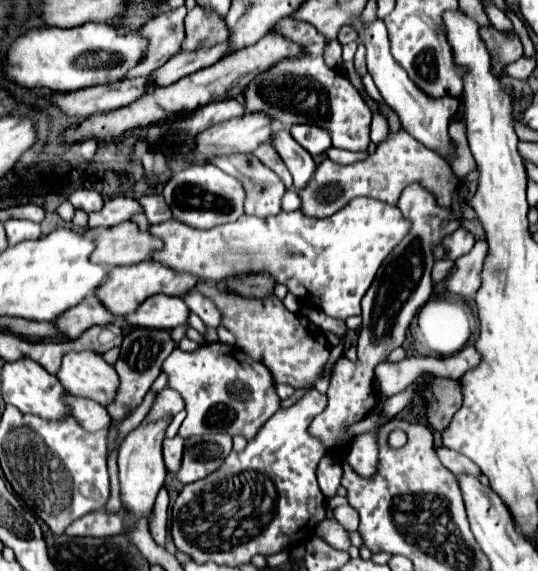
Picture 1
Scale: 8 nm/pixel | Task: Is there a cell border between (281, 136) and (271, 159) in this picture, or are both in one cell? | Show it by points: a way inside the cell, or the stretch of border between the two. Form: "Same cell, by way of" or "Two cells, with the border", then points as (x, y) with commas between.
Two cells, with the border (272, 142), (282, 161), (286, 164), (287, 170), (292, 174), (294, 189)

